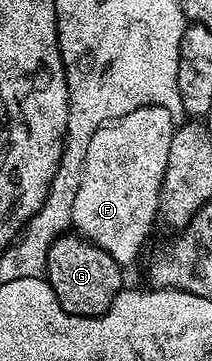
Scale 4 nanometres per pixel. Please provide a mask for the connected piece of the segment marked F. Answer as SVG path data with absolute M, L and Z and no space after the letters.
M142 106L138 110L130 110L130 114L126 114L122 118L105 124L103 128L97 128L94 138L90 138L90 150L86 150L82 182L78 186L78 198L74 198L72 228L83 239L89 240L94 246L104 250L106 254L110 254L110 258L114 258L114 262L118 262L122 266L128 266L128 264L135 262L136 255L139 254L140 247L144 244L144 239L152 232L152 223L157 223L160 211L160 187L162 186L162 178L166 174L166 158L170 158L170 138L173 131L174 122L170 118L170 114L166 114L166 110L162 110L162 106Z

